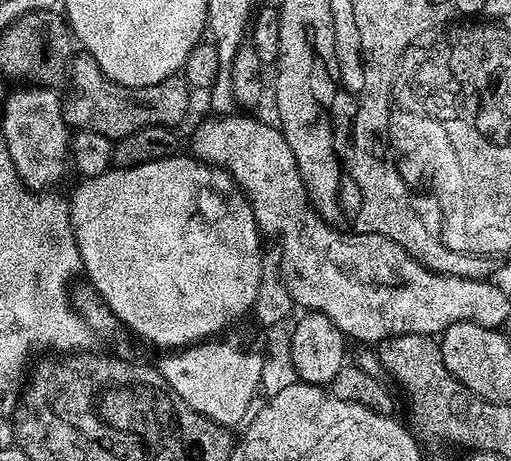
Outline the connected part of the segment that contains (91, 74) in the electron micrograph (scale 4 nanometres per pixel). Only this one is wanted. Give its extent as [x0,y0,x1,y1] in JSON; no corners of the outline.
[62,52,190,140]

